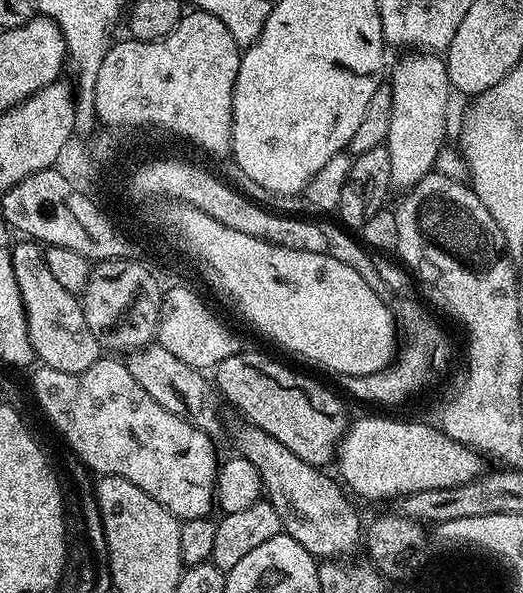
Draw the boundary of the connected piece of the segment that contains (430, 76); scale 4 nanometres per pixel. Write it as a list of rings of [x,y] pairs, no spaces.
[[[409,52],[409,55],[398,60],[389,74],[391,86],[391,104],[389,118],[389,134],[385,147],[389,154],[390,174],[392,183],[400,188],[408,188],[416,184],[425,173],[434,169],[439,150],[445,140],[447,128],[447,110],[449,96],[453,94],[451,83],[448,81],[446,61],[433,52]]]

